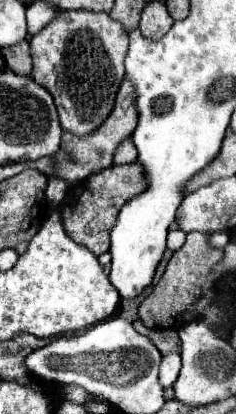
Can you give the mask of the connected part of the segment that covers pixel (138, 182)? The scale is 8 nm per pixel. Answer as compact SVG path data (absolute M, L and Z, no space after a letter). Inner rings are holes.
M140 163L132 165L114 165L108 167L90 179L82 181L78 187L72 187L62 201L62 219L66 233L80 245L86 245L94 255L102 255L110 249L110 231L116 223L120 207L132 197L146 191L146 175Z

